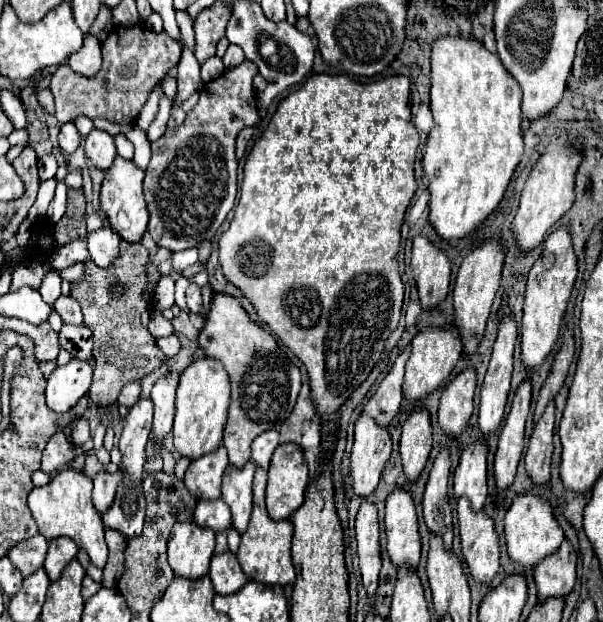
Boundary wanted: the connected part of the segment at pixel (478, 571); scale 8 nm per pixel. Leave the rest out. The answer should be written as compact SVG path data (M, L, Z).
M460 498L458 526L462 536L462 554L470 576L478 582L492 582L500 566L500 538L494 520L484 510L472 510L468 498Z

